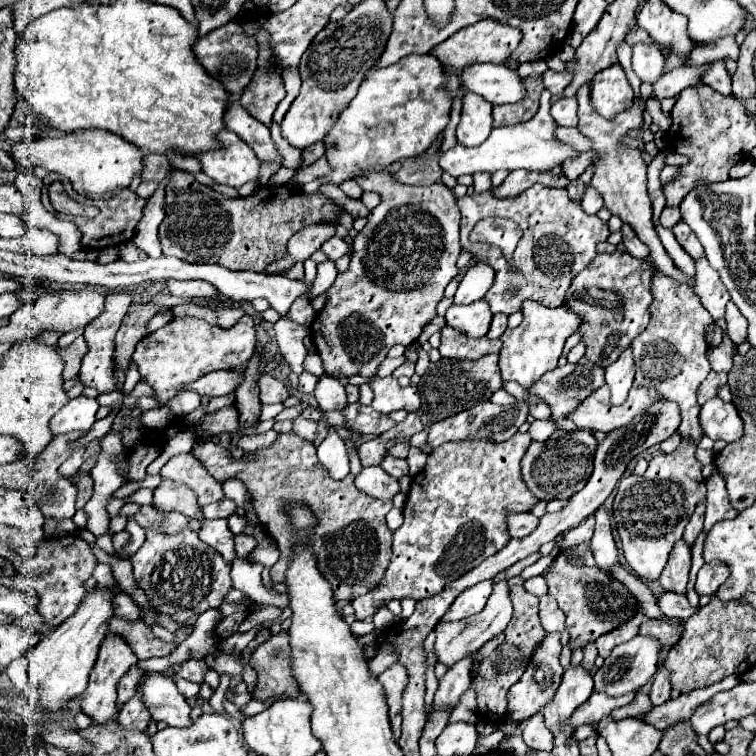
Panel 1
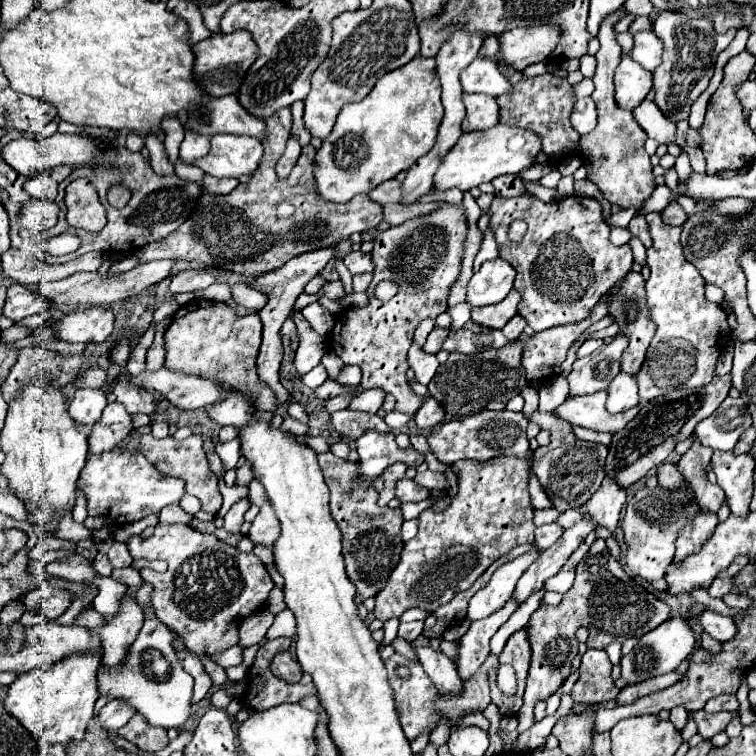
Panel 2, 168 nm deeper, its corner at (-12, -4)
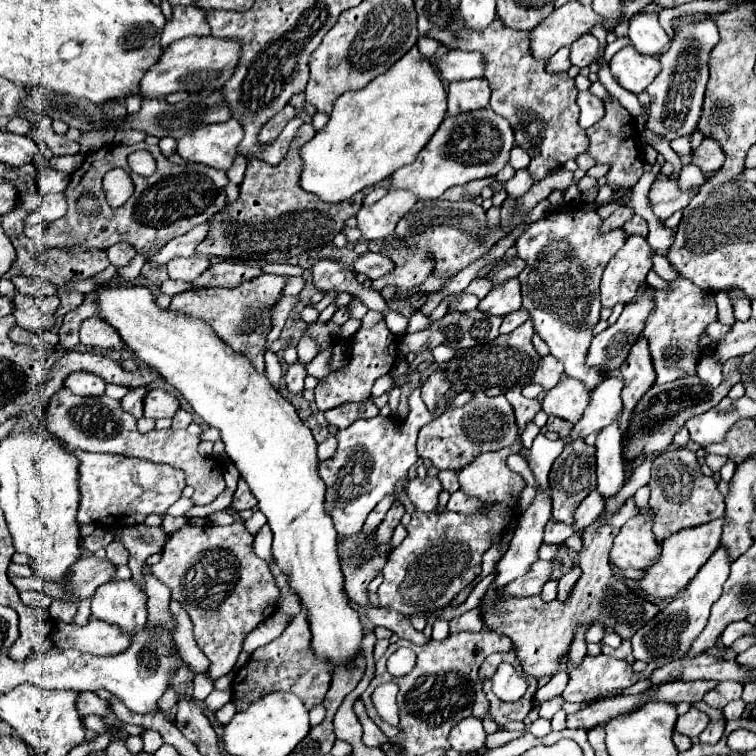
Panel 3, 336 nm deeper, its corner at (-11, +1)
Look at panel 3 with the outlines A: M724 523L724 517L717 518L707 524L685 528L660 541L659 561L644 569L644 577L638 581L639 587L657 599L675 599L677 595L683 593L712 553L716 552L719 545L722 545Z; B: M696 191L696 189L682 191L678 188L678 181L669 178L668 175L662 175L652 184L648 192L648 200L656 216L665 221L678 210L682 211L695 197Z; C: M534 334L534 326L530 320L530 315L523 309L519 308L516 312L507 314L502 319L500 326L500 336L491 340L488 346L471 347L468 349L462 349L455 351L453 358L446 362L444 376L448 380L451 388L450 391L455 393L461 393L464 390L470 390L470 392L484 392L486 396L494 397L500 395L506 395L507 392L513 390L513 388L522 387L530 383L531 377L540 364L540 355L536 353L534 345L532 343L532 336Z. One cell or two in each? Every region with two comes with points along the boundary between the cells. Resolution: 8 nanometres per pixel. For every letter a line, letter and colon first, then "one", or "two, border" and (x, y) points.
A: one
B: one
C: two, border (529, 319), (526, 319), (510, 332), (500, 334)

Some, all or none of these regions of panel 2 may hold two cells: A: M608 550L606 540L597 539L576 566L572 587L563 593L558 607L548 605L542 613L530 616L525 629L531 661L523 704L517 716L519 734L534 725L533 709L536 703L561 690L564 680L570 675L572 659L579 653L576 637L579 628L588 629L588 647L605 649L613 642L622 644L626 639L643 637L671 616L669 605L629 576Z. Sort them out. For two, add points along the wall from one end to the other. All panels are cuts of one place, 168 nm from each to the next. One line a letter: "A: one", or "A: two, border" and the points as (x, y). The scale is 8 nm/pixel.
A: one

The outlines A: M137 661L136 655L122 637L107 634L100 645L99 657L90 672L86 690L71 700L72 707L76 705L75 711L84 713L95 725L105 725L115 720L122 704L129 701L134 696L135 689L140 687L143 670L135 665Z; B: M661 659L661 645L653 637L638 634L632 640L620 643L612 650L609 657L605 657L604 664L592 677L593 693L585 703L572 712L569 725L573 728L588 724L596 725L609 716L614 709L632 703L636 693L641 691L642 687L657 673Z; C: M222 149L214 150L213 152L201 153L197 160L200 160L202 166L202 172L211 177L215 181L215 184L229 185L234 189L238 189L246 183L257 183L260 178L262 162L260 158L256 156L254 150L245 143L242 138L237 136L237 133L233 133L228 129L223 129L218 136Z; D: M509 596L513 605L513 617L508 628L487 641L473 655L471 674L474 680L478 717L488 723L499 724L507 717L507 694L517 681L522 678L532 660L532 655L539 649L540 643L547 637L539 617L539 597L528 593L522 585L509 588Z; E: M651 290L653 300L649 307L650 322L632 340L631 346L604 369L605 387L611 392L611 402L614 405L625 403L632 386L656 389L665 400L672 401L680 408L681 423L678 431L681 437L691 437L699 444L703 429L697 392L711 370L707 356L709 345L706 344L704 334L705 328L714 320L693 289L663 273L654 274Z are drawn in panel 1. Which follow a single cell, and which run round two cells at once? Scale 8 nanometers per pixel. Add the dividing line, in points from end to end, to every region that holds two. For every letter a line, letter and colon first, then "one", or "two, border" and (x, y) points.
A: two, border (134, 665), (117, 682), (117, 703), (120, 706)
B: two, border (593, 692), (603, 692), (607, 696), (617, 697), (628, 692), (636, 692)
C: one
D: one
E: two, border (631, 345), (635, 367), (633, 385)

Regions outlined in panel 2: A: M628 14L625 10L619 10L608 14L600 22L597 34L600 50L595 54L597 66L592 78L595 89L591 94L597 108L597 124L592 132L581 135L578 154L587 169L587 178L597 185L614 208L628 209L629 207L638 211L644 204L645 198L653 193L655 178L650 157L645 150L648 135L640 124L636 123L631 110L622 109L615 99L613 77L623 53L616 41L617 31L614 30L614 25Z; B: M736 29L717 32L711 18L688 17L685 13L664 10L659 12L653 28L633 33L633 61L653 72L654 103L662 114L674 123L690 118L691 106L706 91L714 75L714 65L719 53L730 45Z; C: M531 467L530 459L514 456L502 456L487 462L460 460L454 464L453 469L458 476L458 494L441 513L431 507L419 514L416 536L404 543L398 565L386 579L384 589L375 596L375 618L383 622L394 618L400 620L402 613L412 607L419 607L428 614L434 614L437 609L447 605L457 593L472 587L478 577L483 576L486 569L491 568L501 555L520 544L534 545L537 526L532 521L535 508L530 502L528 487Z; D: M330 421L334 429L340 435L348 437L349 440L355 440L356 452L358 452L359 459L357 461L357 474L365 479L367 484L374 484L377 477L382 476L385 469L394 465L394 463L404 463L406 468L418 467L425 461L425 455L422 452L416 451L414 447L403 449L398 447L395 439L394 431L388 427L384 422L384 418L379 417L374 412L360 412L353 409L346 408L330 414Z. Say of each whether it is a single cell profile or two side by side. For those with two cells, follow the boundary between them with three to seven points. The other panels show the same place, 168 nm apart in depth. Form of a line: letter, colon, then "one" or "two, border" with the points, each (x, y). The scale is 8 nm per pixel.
A: one
B: two, border (653, 28), (662, 42), (660, 62), (653, 71)
C: one
D: two, border (391, 431), (379, 432), (367, 428), (355, 440)

